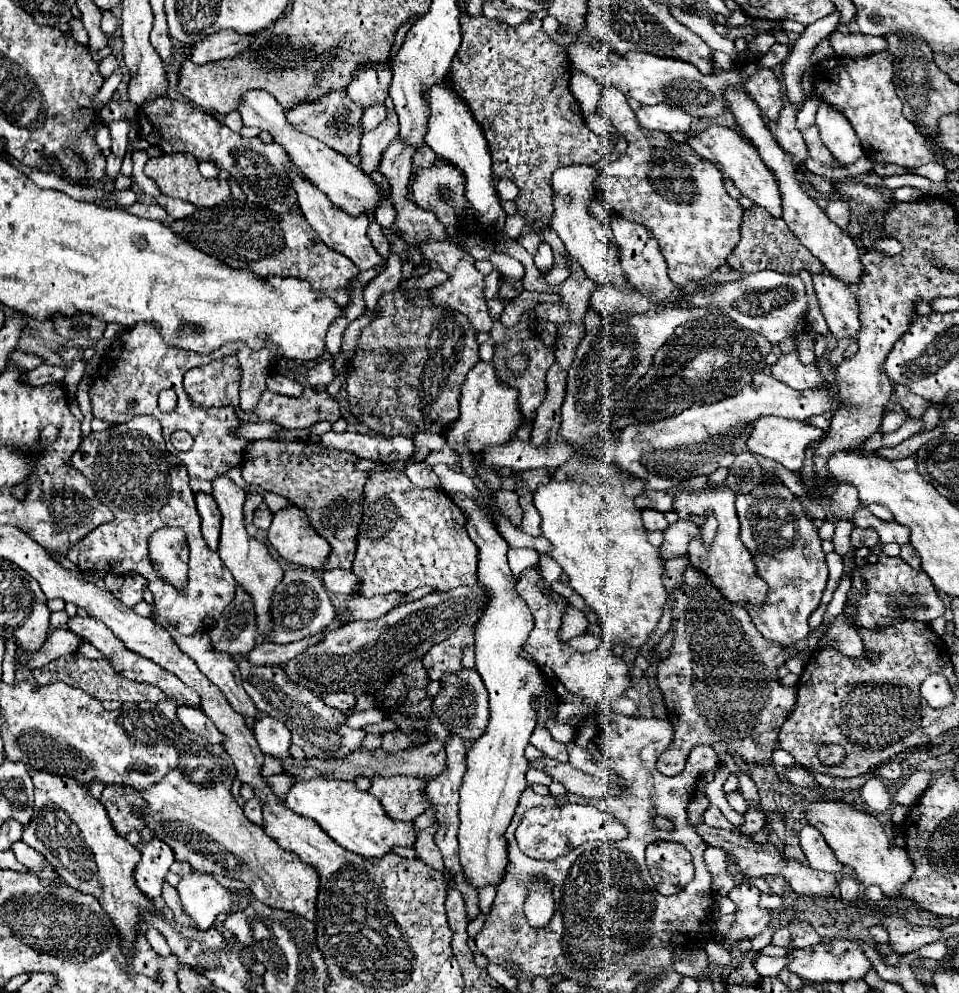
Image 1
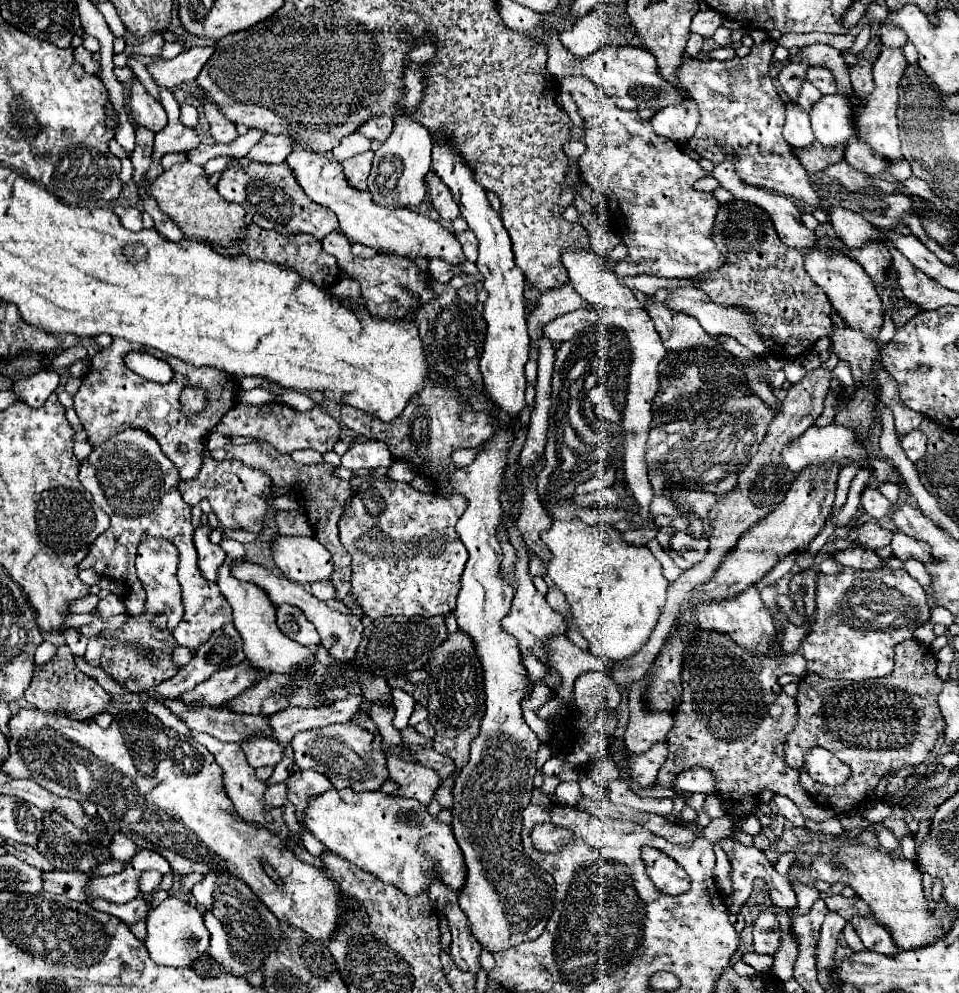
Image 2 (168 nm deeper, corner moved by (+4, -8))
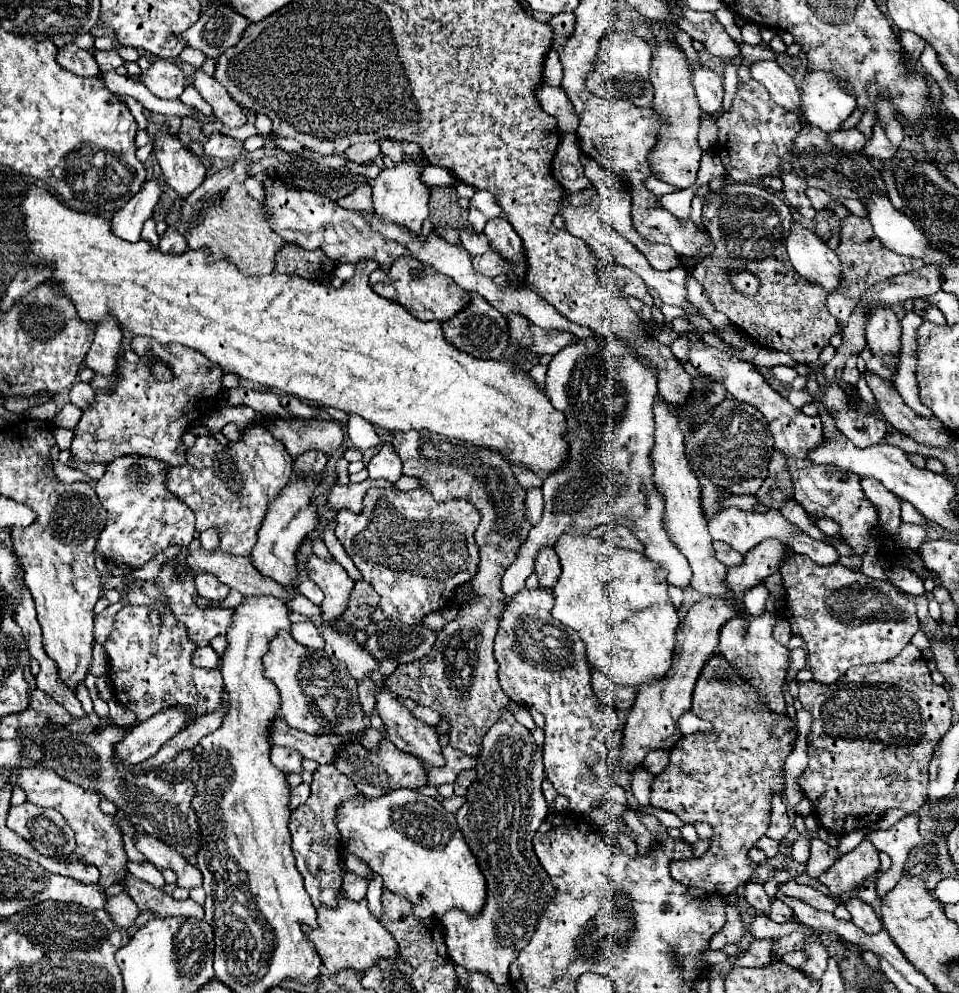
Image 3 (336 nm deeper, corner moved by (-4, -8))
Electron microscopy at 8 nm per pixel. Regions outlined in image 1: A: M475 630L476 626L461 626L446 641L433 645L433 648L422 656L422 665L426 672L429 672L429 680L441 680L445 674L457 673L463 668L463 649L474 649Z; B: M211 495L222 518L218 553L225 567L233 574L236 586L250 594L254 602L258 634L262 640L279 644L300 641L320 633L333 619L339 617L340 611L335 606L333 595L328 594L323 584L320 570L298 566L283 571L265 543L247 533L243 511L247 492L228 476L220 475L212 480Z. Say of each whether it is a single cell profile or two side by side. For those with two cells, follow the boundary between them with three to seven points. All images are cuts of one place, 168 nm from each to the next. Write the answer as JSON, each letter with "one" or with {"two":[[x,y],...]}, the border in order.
{"A":"one","B":{"two":[[284,571],[273,589],[269,603],[271,627],[265,634],[260,635]]}}

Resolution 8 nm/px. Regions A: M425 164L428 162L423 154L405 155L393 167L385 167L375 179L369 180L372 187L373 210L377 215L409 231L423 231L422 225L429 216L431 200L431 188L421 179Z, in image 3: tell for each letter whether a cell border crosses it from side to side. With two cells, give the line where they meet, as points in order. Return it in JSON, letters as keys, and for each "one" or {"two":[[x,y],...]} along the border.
{"A":"one"}

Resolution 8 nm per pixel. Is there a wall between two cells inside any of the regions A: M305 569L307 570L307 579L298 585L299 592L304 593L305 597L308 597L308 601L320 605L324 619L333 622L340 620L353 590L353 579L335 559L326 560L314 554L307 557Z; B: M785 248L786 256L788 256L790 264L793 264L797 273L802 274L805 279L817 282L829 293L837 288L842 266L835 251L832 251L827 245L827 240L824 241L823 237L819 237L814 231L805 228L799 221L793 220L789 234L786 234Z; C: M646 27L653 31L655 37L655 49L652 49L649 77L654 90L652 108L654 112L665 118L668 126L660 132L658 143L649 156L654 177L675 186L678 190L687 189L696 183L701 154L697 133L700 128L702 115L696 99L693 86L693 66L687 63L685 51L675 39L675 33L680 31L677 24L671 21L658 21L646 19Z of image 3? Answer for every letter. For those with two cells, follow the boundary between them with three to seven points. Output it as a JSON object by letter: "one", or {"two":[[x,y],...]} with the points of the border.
{"A":{"two":[[307,578],[310,578],[324,595],[320,605]]},"B":"one","C":"one"}

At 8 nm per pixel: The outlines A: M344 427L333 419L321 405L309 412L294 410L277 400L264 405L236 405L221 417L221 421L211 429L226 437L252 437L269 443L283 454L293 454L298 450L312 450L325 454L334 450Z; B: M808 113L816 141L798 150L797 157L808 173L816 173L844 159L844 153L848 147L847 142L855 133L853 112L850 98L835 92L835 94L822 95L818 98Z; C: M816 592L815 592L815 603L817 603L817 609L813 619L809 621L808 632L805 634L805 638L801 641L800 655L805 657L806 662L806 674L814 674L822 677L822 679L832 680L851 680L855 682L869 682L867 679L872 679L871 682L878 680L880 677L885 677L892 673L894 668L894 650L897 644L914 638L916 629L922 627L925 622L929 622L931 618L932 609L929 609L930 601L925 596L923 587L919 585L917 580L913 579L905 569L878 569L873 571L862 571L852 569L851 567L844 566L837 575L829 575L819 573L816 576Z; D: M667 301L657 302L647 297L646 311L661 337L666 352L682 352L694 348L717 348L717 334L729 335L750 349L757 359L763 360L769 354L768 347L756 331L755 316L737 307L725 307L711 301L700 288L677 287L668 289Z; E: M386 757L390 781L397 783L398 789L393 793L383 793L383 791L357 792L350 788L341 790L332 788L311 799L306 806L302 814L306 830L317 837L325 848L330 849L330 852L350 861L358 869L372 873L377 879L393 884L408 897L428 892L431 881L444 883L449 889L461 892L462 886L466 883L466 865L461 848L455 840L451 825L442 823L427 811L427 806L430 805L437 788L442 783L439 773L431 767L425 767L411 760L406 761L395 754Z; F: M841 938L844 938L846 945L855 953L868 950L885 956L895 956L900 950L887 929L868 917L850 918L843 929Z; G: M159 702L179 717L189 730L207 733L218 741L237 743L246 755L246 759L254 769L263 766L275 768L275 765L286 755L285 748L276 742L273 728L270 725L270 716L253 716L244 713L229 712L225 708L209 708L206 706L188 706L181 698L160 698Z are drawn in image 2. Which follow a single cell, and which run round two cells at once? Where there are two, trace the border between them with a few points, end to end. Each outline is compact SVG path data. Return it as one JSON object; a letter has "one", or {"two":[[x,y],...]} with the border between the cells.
{"A":"one","B":{"two":[[816,140],[827,146],[837,146],[840,143],[846,143]]},"C":"one","D":{"two":[[665,302],[664,304],[668,308],[692,316],[714,337]]},"E":{"two":[[391,793],[416,798],[423,804],[428,805]]},"F":{"two":[[848,924],[857,936],[866,949]]},"G":{"two":[[275,740],[265,736],[253,736],[240,745]]}}

